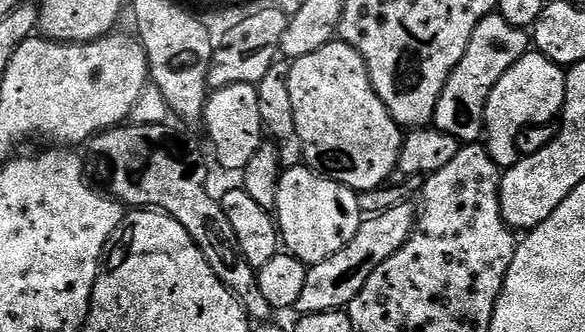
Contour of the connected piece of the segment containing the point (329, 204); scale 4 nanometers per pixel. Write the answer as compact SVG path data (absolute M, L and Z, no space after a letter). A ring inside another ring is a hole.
M289 167L280 176L274 218L287 254L306 265L326 261L358 233L361 196L338 181L318 175L311 167Z

